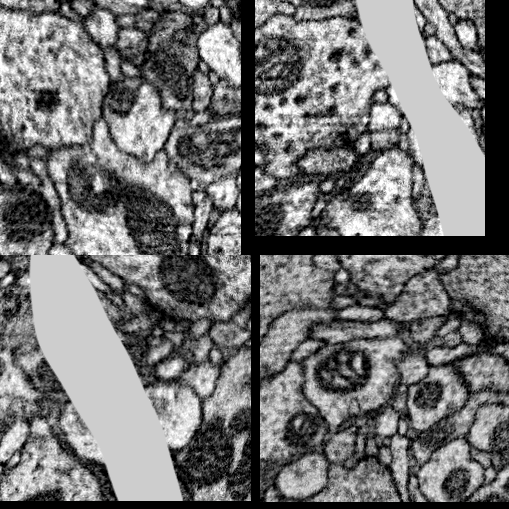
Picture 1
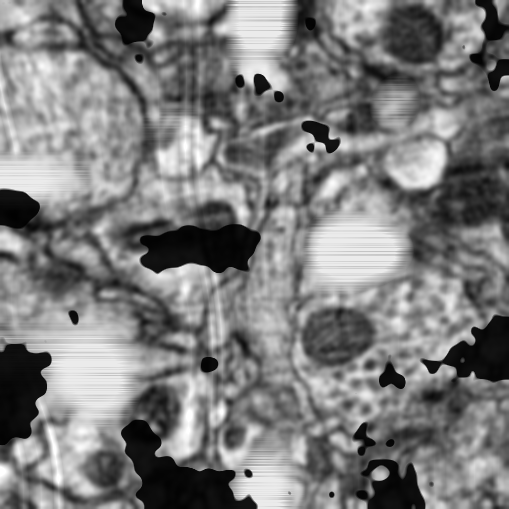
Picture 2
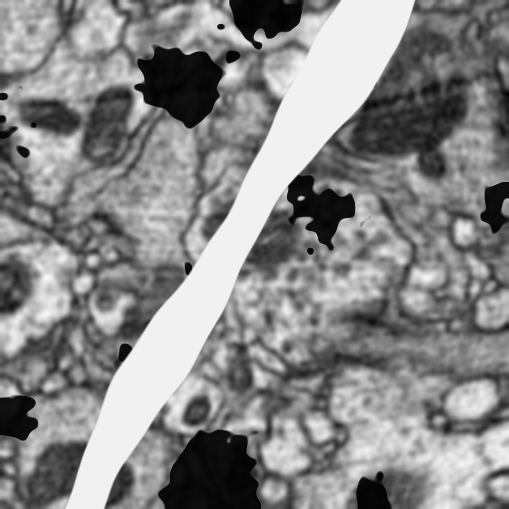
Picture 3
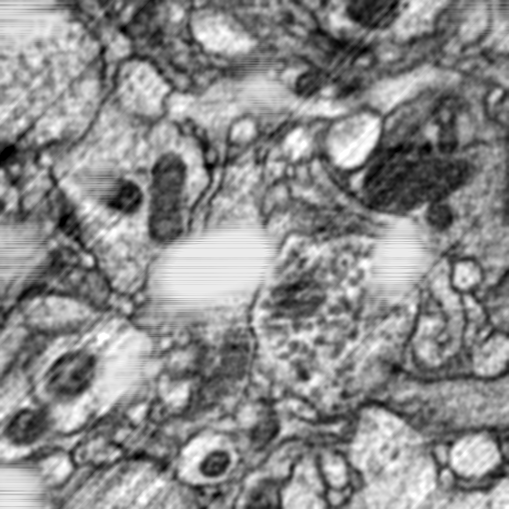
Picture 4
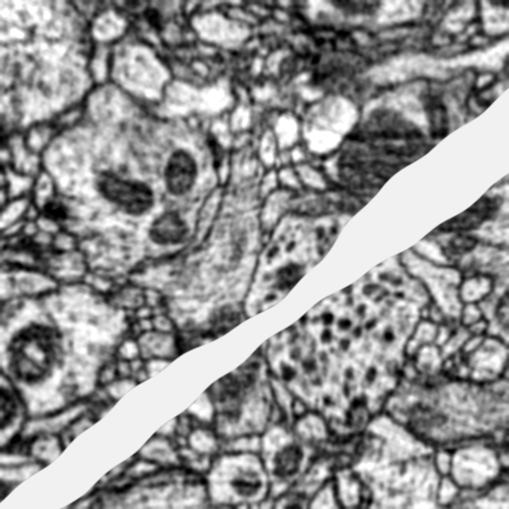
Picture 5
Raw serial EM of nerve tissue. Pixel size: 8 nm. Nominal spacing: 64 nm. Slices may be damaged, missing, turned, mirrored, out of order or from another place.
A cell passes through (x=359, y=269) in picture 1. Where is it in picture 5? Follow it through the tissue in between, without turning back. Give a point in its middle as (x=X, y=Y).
(x=137, y=185)

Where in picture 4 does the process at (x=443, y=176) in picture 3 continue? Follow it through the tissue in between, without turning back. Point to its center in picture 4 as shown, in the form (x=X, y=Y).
(x=441, y=160)

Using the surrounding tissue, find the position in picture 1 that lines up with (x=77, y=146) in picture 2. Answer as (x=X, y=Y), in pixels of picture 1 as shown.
(x=39, y=86)

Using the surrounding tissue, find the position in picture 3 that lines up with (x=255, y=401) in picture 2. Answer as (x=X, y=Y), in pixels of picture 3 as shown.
(x=130, y=273)

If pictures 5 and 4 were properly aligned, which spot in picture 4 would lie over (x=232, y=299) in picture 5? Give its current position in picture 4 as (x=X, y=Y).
(x=239, y=313)

